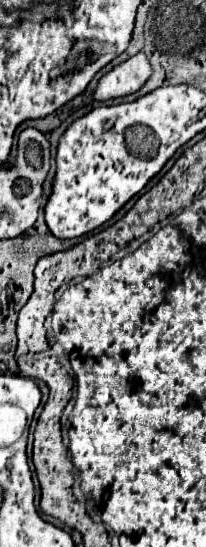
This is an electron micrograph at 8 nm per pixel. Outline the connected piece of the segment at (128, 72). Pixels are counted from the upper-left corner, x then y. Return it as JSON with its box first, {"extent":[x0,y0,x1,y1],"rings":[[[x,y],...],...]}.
{"extent":[94,52,152,100],"rings":[[[144,52],[134,54],[126,62],[118,64],[110,72],[106,72],[96,86],[94,98],[96,100],[110,100],[110,98],[120,98],[126,94],[136,92],[152,74],[150,62]]]}

